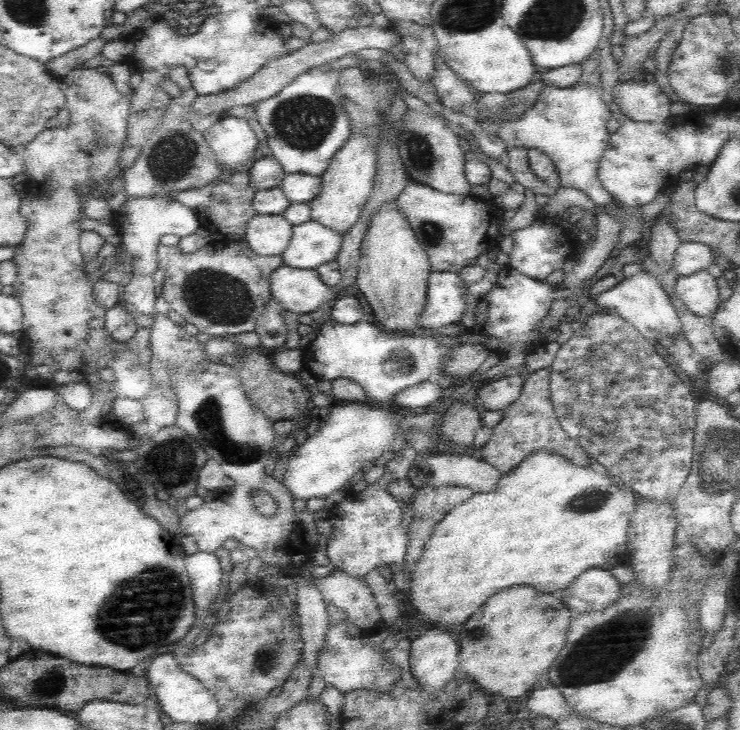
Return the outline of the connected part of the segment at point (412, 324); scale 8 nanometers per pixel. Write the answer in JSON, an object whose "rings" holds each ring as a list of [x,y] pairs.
{"rings":[[[397,201],[384,202],[378,212],[372,216],[370,226],[360,244],[359,267],[357,270],[356,286],[364,294],[372,308],[376,322],[384,330],[396,333],[411,334],[416,328],[421,328],[420,318],[426,306],[426,290],[428,276],[432,271],[426,251],[416,238],[410,223],[406,220],[403,211],[397,206]]]}

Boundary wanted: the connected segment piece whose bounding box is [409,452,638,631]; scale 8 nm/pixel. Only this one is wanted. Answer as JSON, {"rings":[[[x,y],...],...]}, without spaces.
{"rings":[[[538,452],[532,454],[530,458],[526,458],[522,464],[516,466],[508,474],[504,474],[500,479],[496,490],[488,491],[487,493],[473,493],[473,495],[465,500],[462,504],[455,506],[435,527],[435,530],[430,535],[426,542],[424,552],[420,556],[420,560],[416,562],[416,568],[409,570],[410,574],[410,599],[412,604],[422,612],[424,618],[428,618],[430,622],[436,624],[437,629],[451,631],[450,628],[464,624],[472,612],[476,612],[492,594],[496,594],[498,590],[516,586],[516,584],[526,584],[526,586],[534,586],[537,592],[542,594],[554,594],[554,592],[562,592],[564,588],[568,588],[572,581],[576,580],[582,572],[590,568],[600,568],[604,570],[612,570],[614,566],[622,566],[628,562],[628,542],[627,533],[631,524],[630,516],[634,514],[638,496],[635,492],[628,488],[619,485],[618,481],[607,477],[606,474],[600,474],[592,470],[589,466],[580,466],[574,462],[568,461],[562,456],[549,454],[548,452]]]}

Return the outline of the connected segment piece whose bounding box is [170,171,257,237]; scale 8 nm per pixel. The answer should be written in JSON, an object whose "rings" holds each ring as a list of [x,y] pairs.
{"rings":[[[249,171],[235,172],[224,181],[214,181],[193,189],[175,192],[170,196],[174,201],[180,201],[186,208],[195,212],[200,226],[204,226],[205,230],[220,237],[227,234],[240,234],[240,236],[245,234],[247,222],[256,215],[253,200],[257,191],[251,185]]]}

